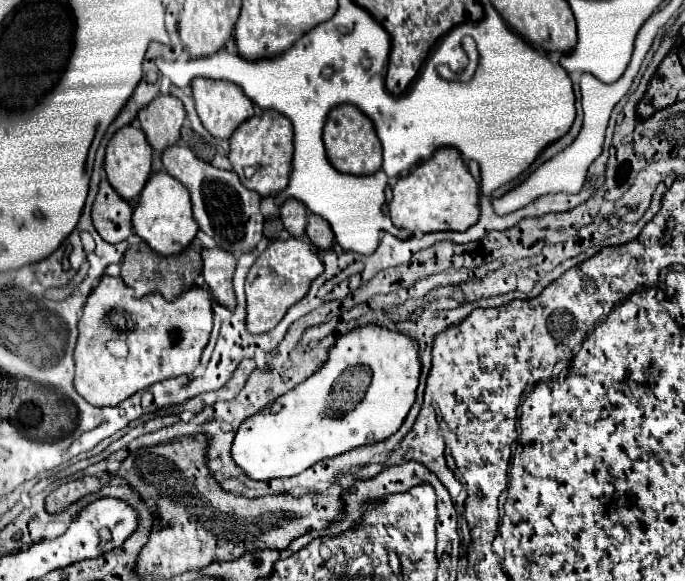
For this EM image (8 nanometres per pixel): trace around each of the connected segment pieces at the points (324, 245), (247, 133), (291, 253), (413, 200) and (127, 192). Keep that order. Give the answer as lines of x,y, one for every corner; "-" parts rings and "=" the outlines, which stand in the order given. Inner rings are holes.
309,215
307,237
317,249
331,249
335,245
335,237
329,223
319,215
=
263,111
259,117
251,117
241,123
231,135
229,143
229,161
233,163
233,171
239,175
241,183
247,189
257,191
261,197
275,197
275,193
281,193
287,187
293,159
293,125
285,115
281,115
279,111
-
247,165
261,167
253,175
253,179
243,177
243,167
=
287,239
287,241
273,241
253,263
245,293
247,293
247,331
249,333
265,333
271,331
279,319
287,313
291,305
295,305
303,295
309,291
311,283
323,273
323,263
317,251
301,241
301,239
=
451,147
439,149
431,159
417,165
407,177
393,187
393,203
389,215
395,227
409,231
465,231
479,221
479,185
467,171
459,153
=
131,125
121,127
113,139
107,145
107,155
105,155
105,171
107,171
107,179
111,183
111,187
127,201
139,197
139,193
143,191
147,179
151,177
151,155
153,149
145,139
145,133
141,129
135,129

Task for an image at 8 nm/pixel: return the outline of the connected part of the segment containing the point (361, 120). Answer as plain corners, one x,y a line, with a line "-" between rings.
339,105
329,113
323,129
323,143
327,149
327,159
341,173
371,175
381,169
381,143
375,135
375,127
371,119
353,105

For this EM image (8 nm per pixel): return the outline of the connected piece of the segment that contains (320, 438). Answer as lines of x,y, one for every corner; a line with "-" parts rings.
373,323
355,327
347,335
339,337
335,347
329,351
327,363
315,375
311,375
289,393
281,395
275,403
267,405
265,411
253,415
239,427
231,451
233,461
251,479
265,481
275,477
299,475
317,461
337,457
355,447
383,441
399,431
411,405
415,403
419,375
419,347
415,347
415,341
409,339
409,335

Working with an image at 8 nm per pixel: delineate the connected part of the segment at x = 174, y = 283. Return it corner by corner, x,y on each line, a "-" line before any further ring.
193,239
193,243
179,255
171,255
171,257
163,257
159,253
155,253
153,249
149,249
147,243
139,243
133,245
125,251
123,263
121,263
121,279
135,291
137,297
143,297
147,293
161,293
167,301
177,299
179,295
183,295
185,291
189,291
195,285
197,275
203,271
203,261
201,261
201,241

